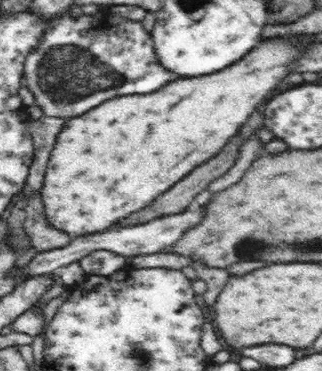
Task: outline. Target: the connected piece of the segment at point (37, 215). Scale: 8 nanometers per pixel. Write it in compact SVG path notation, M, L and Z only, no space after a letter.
M33 194L26 208L26 220L24 221L25 233L31 240L32 247L41 251L51 251L61 249L73 239L64 235L63 232L56 231L44 218L44 206L42 196Z

